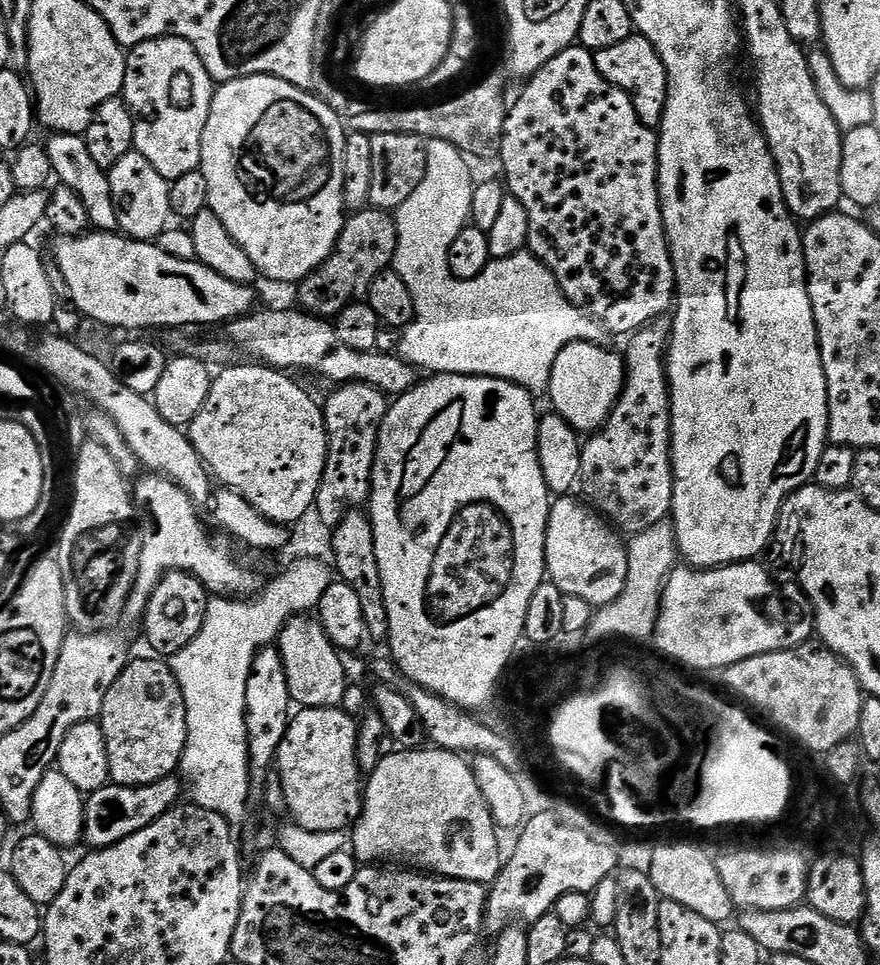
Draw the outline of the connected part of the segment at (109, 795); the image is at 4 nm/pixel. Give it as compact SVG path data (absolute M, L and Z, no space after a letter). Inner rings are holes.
M175 775L137 788L109 783L108 787L100 788L87 797L84 806L83 843L89 844L87 847L92 850L109 848L122 842L122 838L130 838L130 834L138 834L138 830L150 826L155 820L162 818L162 814L176 807L181 799L180 792L182 796L182 784Z

